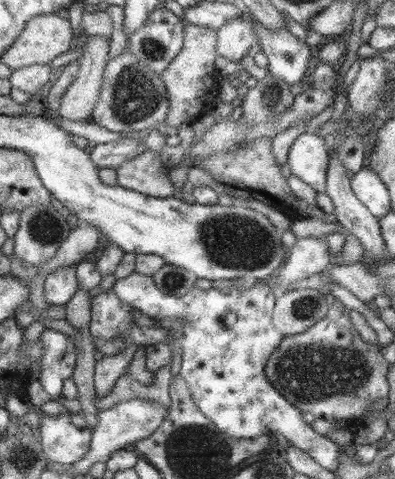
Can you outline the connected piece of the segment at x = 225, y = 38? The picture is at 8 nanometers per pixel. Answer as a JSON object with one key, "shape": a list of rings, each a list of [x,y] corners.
{"shape":[[[235,17],[216,30],[216,53],[228,61],[239,63],[255,43],[253,21],[249,17]]]}

